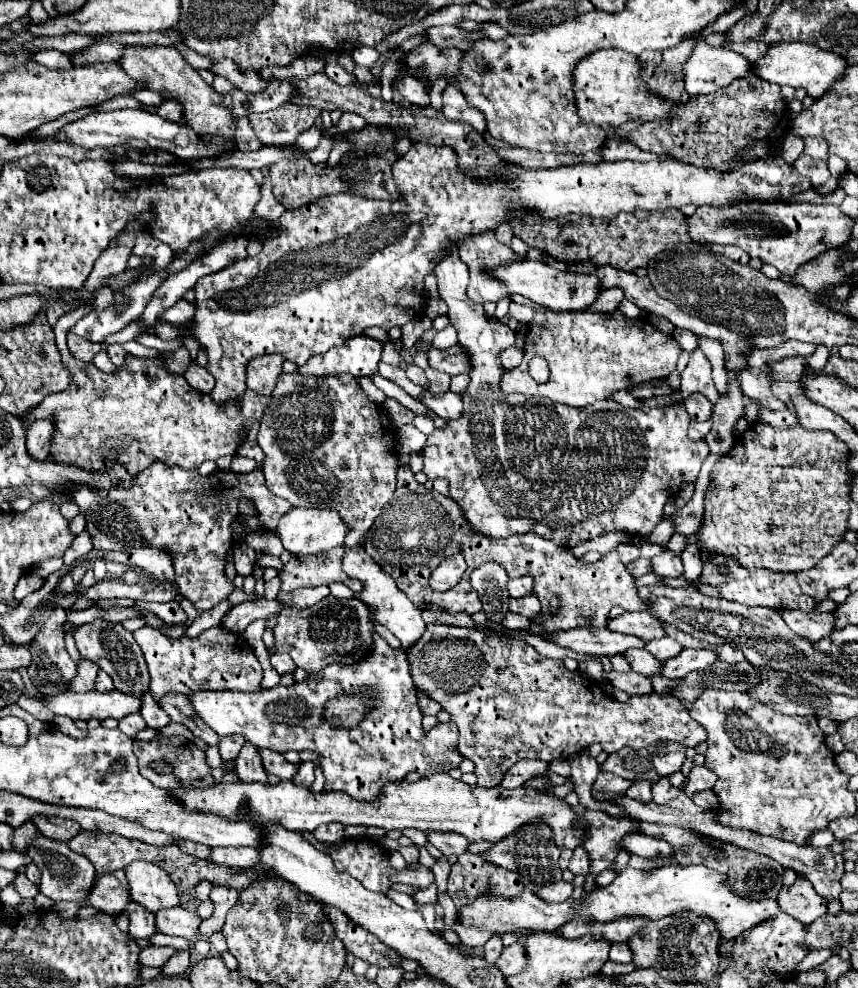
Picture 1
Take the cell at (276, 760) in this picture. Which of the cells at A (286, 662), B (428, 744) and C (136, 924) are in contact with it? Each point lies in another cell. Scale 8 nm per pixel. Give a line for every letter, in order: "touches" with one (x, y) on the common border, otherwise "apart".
A: apart
B: touches (270, 749)
C: apart

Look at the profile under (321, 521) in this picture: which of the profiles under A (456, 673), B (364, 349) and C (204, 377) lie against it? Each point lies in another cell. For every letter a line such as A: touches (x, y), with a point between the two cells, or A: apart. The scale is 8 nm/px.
A: apart
B: apart
C: apart

